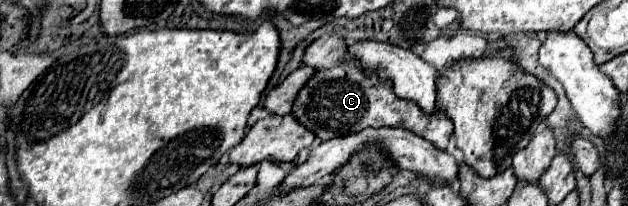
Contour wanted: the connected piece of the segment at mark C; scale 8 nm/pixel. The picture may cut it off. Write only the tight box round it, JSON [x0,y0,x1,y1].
[292,35,452,149]

